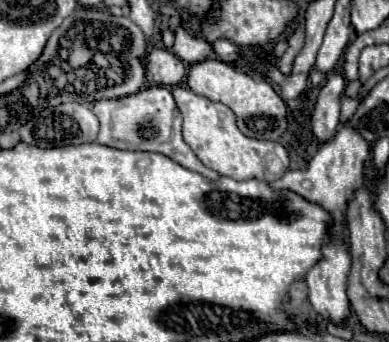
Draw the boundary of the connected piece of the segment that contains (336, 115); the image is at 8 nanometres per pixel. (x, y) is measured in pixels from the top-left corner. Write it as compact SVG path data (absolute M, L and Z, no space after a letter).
M332 72L320 90L316 108L312 112L312 132L320 144L326 144L336 134L340 122L340 100L344 92L344 76Z

